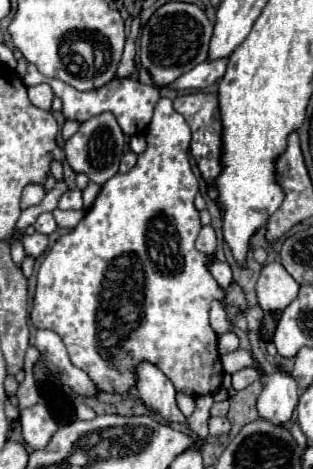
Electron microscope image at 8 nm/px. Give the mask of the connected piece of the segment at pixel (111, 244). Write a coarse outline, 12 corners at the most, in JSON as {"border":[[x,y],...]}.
{"border":[[161,97],[147,151],[39,267],[31,321],[99,391],[149,361],[221,389],[225,289],[191,129]]}

